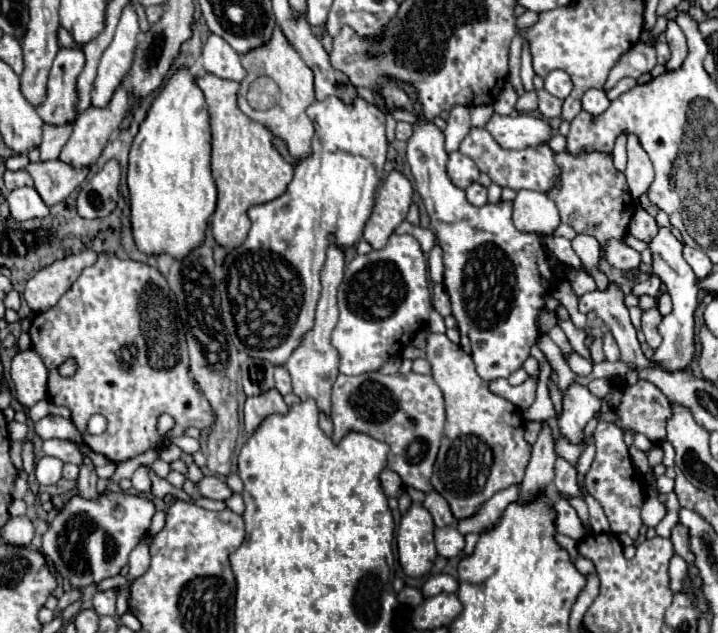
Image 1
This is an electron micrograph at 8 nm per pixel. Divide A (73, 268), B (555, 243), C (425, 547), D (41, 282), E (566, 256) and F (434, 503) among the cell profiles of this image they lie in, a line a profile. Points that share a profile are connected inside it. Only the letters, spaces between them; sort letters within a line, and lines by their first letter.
A D
B E
C
F

